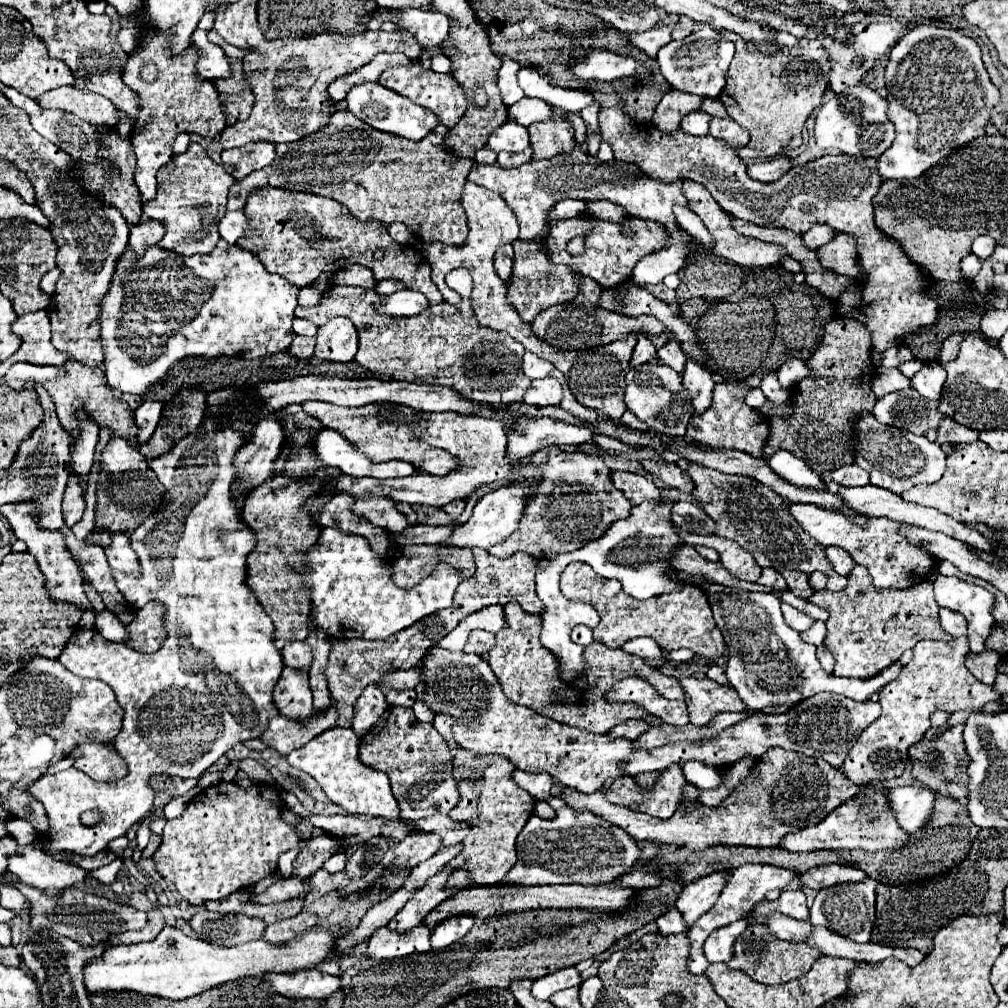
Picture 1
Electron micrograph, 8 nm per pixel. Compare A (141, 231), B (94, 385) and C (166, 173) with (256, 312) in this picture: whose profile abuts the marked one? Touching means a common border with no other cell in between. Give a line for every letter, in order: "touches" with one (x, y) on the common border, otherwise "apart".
A: touches (145, 250)
B: touches (106, 378)
C: touches (187, 256)

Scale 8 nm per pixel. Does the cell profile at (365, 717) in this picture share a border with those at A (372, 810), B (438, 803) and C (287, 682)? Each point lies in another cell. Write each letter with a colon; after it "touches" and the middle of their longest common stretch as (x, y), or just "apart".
A: touches (355, 733)
B: touches (375, 723)
C: apart

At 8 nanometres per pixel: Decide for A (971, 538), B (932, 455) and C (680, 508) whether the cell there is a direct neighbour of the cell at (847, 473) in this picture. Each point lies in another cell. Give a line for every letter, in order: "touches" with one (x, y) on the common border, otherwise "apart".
A: touches (855, 486)
B: touches (865, 470)
C: apart

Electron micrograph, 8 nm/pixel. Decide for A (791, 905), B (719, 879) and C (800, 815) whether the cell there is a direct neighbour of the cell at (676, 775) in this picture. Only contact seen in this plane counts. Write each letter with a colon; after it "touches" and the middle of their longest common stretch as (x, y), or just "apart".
A: apart
B: apart
C: touches (636, 810)

